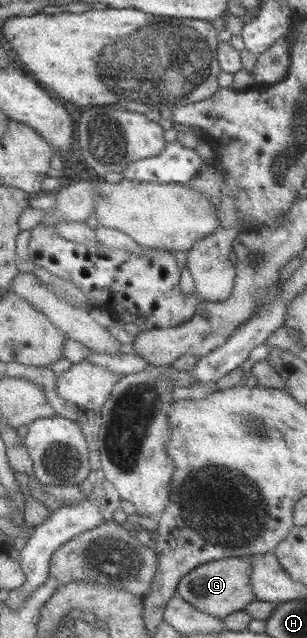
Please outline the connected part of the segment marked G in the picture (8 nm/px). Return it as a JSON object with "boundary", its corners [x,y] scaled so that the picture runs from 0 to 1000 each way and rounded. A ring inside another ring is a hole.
{"boundary":[[[756,871],[717,878],[681,878],[651,887],[638,887],[622,897],[586,906],[573,931],[622,947],[638,956],[694,966],[730,969],[743,962],[788,958],[814,942],[827,942],[814,908],[814,873]]]}

